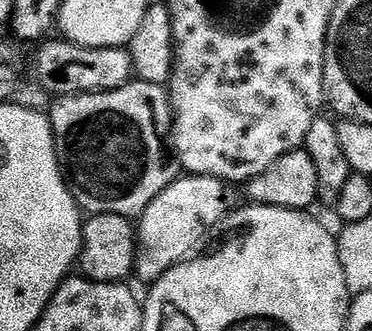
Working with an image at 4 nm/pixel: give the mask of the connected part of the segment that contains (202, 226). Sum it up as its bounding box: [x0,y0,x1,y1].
[135,175,232,287]

